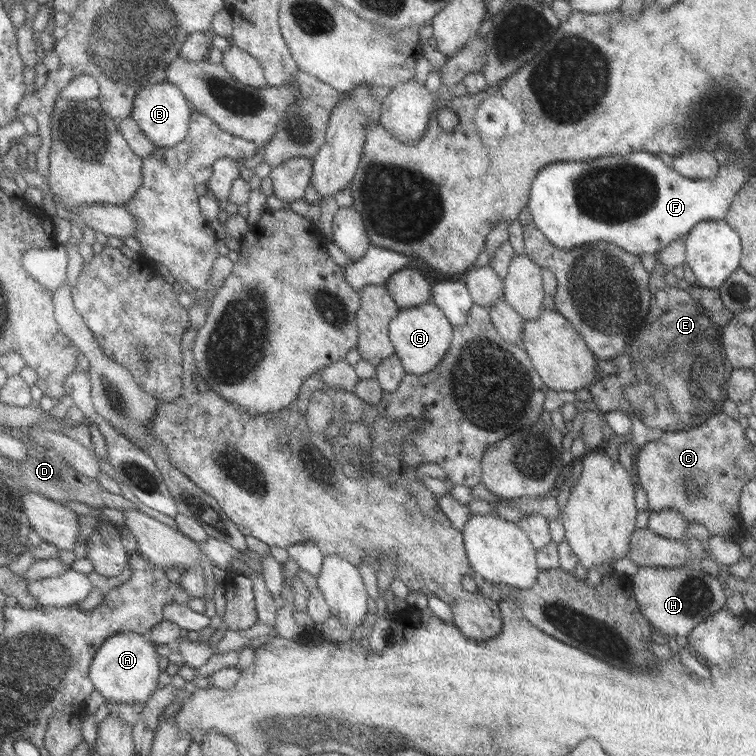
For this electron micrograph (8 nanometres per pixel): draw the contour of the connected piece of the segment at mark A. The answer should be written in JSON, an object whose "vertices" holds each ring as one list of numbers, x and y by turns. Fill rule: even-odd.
{"vertices":[[122,632,108,638,98,650,91,663,90,679,94,682,96,691,108,702,145,704,160,688,161,671,161,656,148,636]]}

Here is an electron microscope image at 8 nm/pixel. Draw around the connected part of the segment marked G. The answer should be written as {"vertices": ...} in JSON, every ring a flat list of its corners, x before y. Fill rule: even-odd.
{"vertices":[[434,303,400,308,398,315,391,320,391,341,395,342,395,357,407,374,420,376,431,372,446,354,452,340,451,324,445,319]]}

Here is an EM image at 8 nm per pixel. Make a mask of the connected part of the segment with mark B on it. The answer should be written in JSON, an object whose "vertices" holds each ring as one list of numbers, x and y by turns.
{"vertices":[[165,81,161,84,151,84,139,89,135,97,134,112,131,114,137,125,147,134,147,137,161,148,171,148,183,141,190,132,192,121,191,102,178,86]]}

